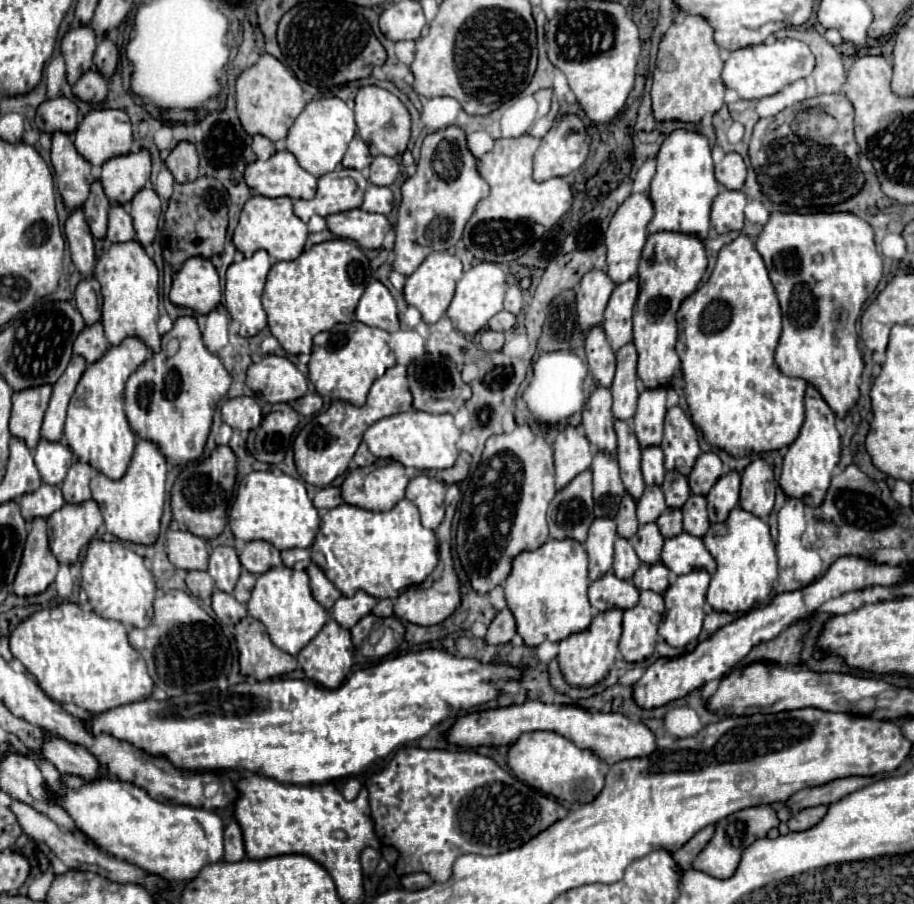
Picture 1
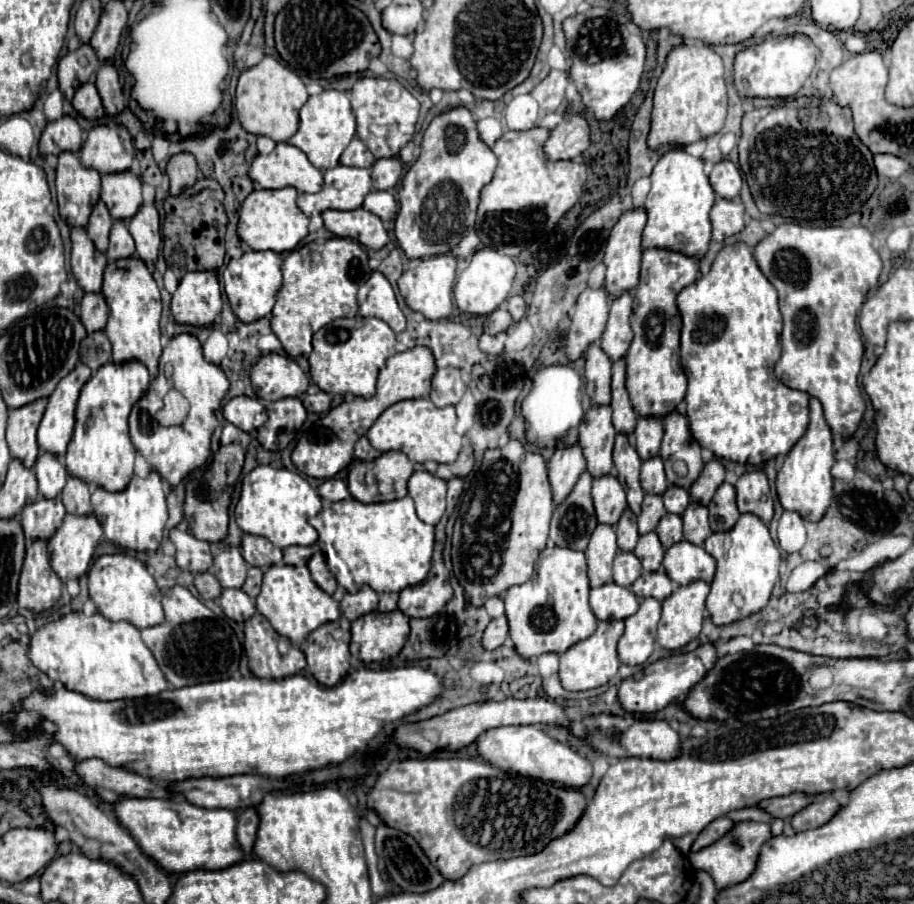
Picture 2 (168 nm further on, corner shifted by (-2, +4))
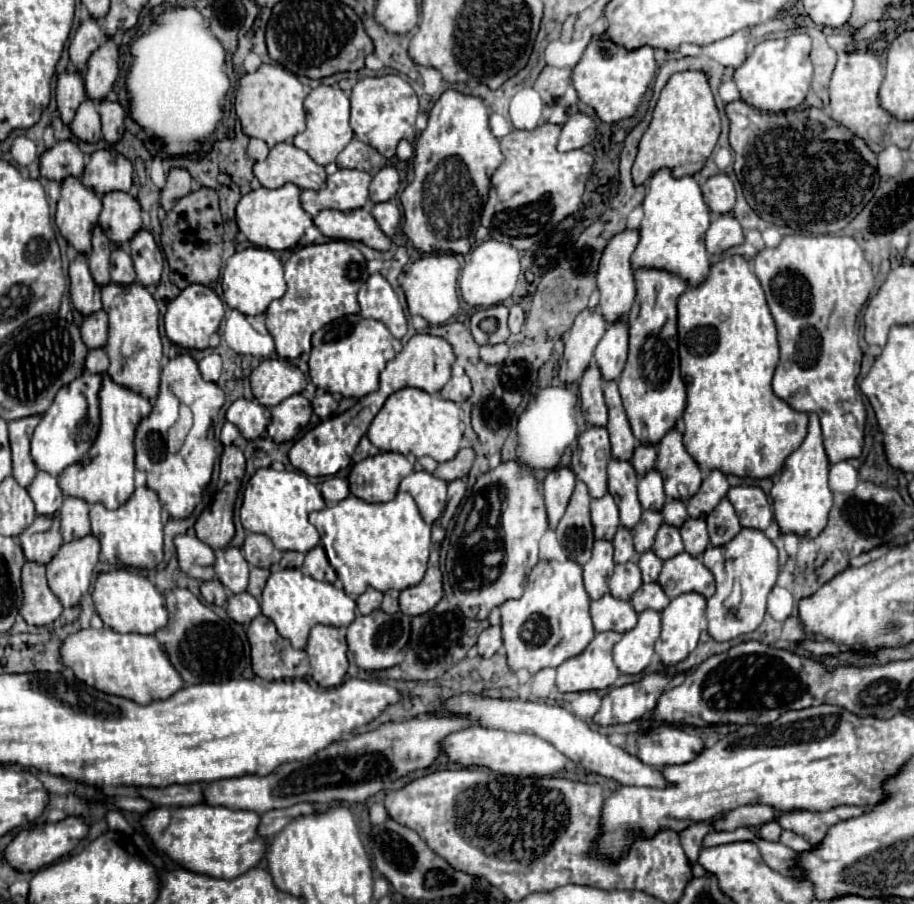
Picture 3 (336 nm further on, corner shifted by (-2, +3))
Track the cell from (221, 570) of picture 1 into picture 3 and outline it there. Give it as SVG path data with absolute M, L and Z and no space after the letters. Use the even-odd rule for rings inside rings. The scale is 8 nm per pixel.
M221 548L215 550L217 562L215 562L215 576L221 580L221 584L229 590L229 594L241 594L247 588L249 578L249 564L243 558L239 548Z

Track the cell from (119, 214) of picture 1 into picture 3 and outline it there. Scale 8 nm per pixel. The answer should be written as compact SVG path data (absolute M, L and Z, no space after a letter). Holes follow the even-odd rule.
M113 248L111 252L111 282L117 286L129 286L135 282L135 270L127 248Z

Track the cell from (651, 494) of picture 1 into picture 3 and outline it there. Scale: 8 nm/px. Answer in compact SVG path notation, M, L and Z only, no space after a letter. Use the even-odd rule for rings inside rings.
M651 510L643 512L639 524L631 530L637 554L645 554L647 550L651 550L651 546L655 542L655 534L657 534L661 524L663 524L661 512L651 512Z

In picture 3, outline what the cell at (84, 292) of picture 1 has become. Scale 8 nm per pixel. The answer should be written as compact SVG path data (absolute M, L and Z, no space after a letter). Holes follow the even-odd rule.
M103 310L85 318L81 326L81 338L89 350L95 346L105 346L107 342L107 314Z

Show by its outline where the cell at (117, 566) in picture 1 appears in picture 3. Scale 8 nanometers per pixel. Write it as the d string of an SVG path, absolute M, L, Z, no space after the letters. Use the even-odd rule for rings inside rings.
M125 568L99 574L93 586L93 602L103 624L119 634L155 634L163 626L167 626L167 608L163 594L147 578Z

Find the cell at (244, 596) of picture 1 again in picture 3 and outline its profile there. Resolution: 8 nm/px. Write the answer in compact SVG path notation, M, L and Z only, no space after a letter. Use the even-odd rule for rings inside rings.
M251 568L251 574L249 574L249 588L247 588L247 592L249 592L251 596L259 598L259 596L261 596L261 590L263 590L267 578L269 578L269 574L271 574L271 572L265 570L265 568Z

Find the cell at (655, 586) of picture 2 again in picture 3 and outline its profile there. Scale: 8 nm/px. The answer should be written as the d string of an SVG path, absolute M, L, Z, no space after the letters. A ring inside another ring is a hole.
M643 584L631 598L631 606L635 606L635 612L643 612L643 610L663 612L667 604L669 598L665 596L659 584Z

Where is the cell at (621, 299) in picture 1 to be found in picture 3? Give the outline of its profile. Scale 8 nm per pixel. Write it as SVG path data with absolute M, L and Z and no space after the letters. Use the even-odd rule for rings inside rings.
M623 320L609 324L605 336L595 348L595 364L599 366L603 380L619 378L627 360L627 340L629 340L629 330Z

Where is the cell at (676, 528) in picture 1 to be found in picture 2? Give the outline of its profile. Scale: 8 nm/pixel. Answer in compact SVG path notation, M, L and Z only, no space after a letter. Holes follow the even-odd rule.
M665 513L657 525L657 535L659 535L659 541L663 543L663 547L671 547L673 543L681 541L683 539L683 521L681 521L681 515L675 515L675 513Z

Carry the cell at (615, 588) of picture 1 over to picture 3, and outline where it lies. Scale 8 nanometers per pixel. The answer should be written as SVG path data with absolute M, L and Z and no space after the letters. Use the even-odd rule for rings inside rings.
M605 594L601 600L591 602L591 620L595 632L615 630L619 634L631 630L637 622L637 612L629 602L617 600L611 594Z

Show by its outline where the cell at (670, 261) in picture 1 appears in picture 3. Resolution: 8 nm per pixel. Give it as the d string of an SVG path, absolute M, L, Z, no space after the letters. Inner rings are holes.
M641 268L635 272L637 298L629 312L629 358L619 376L619 394L639 442L657 444L685 410L685 384L679 374L677 354L677 298L689 288L685 280L663 270Z

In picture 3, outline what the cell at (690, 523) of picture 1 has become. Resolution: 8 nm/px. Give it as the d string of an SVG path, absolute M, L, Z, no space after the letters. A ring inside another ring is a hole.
M689 518L681 528L681 538L683 538L683 544L685 544L685 552L699 558L705 548L709 546L709 534L707 534L707 526L705 526L705 520L703 518Z

